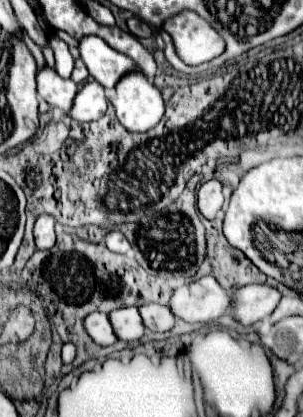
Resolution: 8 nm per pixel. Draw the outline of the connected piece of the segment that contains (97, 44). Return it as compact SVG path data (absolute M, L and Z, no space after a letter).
M95 35L83 37L79 43L79 51L81 51L81 59L85 61L89 73L109 93L115 89L115 83L119 83L119 79L123 75L141 71L133 59L129 59L127 55L123 55L119 51L113 51L103 39L99 39Z

